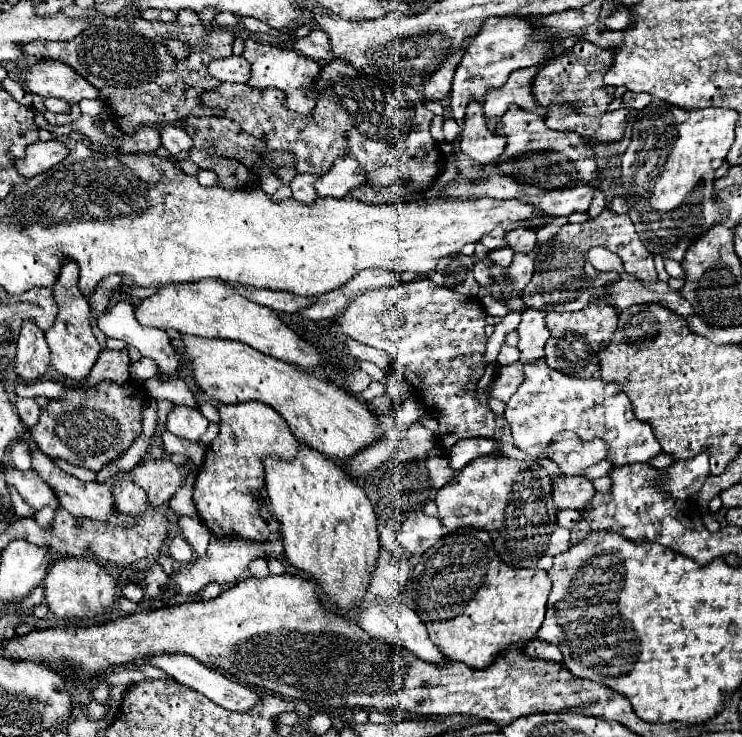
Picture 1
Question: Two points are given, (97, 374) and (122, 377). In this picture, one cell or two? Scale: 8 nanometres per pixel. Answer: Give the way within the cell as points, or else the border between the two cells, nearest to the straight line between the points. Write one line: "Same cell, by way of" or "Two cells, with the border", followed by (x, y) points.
Same cell, by way of (109, 374)

